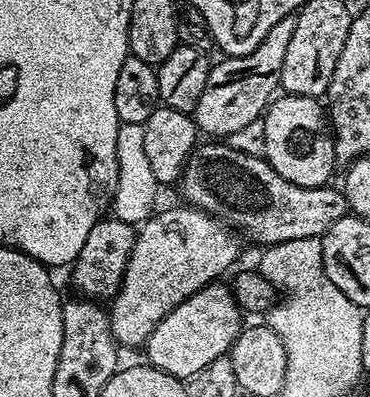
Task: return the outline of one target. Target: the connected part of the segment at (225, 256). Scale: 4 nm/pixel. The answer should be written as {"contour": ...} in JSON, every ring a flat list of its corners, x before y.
{"contour":[[181,208,166,209,163,213,162,210,155,212,154,216,143,221,137,230,134,246,122,276,122,285,112,298,111,305,114,306,109,306,108,309,110,330,119,346,145,346,152,331,156,331,156,323,160,323,160,319,164,319,164,315,168,315,176,307,180,307,180,303,184,303,184,299,196,295,196,291,200,291,205,285,215,284,221,278,218,277,221,273,228,272,227,274,229,274,235,268,233,265,234,260,238,257,239,234,223,225,218,218,209,217,203,209]]}

